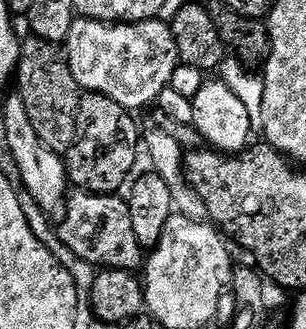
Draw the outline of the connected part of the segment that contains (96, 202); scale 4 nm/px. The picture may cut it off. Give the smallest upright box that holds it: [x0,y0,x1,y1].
[57,189,145,272]

